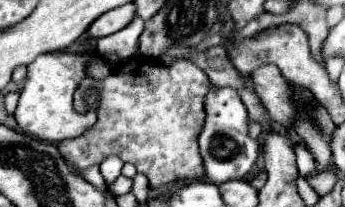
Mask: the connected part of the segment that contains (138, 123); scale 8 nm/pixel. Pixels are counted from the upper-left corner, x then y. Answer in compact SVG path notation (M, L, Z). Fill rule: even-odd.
M139 55L139 57L123 63L121 69L109 73L103 79L85 77L75 91L75 109L85 107L83 93L89 87L101 89L101 101L97 107L97 115L99 115L97 123L91 129L87 129L79 139L67 139L57 145L59 153L75 169L81 171L89 165L99 165L107 155L117 155L125 163L133 163L135 169L149 179L151 189L159 189L177 179L203 179L205 177L197 137L199 137L203 121L205 121L203 97L211 89L211 81L207 79L207 75L203 71L199 71L199 67L195 67L193 63L183 61L183 59L175 61L173 65L163 65L157 59Z

